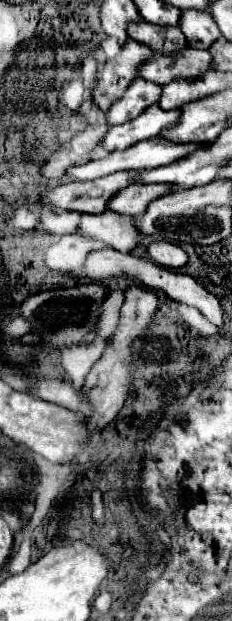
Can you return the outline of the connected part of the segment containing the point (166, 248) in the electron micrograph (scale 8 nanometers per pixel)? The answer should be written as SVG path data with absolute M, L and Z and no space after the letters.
M164 240L152 242L148 246L148 254L152 256L152 260L156 264L166 266L166 268L172 268L172 270L182 268L188 262L188 254L180 246L172 244L172 242L164 242Z

